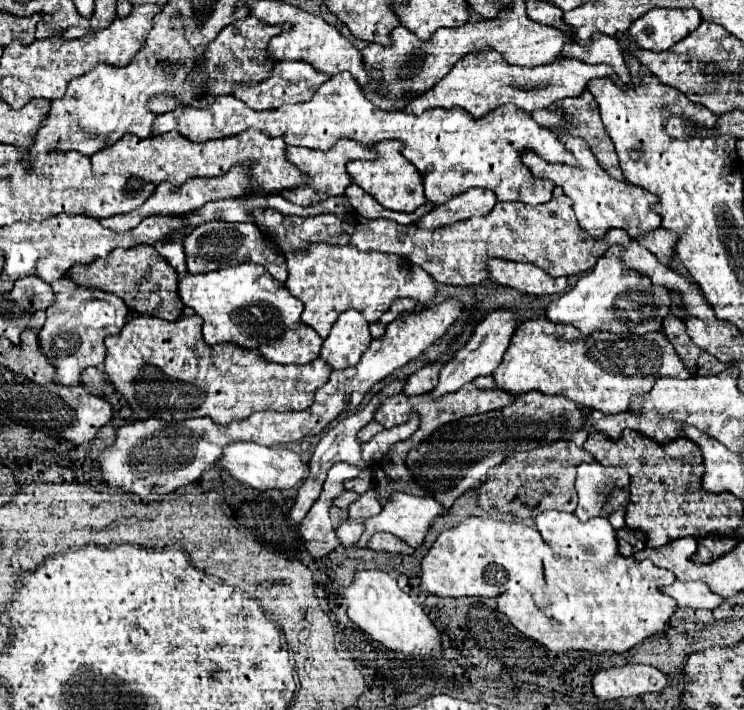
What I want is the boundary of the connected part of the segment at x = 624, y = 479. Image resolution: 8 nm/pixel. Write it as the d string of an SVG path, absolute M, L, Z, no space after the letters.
M581 462L577 466L577 480L575 490L579 494L579 504L575 508L575 516L581 522L587 522L589 518L609 518L615 510L627 508L629 502L629 472L625 466L603 466L599 462Z

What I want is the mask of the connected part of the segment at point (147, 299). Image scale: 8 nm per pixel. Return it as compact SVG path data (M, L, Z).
M133 246L133 248L115 248L105 260L95 260L87 266L71 266L67 270L67 278L75 282L77 274L77 284L93 290L103 290L103 292L113 292L119 298L125 300L125 304L139 312L139 314L151 314L159 316L163 320L179 320L183 302L177 292L177 272L175 268L155 250L155 246Z

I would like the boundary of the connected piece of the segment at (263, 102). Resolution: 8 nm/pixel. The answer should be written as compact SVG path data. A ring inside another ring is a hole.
M277 60L269 72L271 74L261 82L235 84L233 96L237 100L245 102L253 110L271 110L271 108L279 108L283 104L307 102L307 98L311 98L311 94L315 94L315 90L325 82L325 78L329 78L329 74L319 74L313 66L307 66L307 62L281 62L281 60Z

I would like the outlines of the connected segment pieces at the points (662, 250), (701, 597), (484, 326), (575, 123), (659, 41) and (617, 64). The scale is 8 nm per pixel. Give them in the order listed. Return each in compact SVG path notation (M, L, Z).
M657 228L655 232L645 236L645 246L657 256L663 258L663 264L669 266L669 258L673 254L673 246L675 246L675 234L671 234L669 230Z
M673 582L667 586L667 596L677 600L679 608L717 608L723 598L713 594L703 582Z
M505 310L491 312L483 322L477 324L471 340L441 368L439 384L431 392L427 392L427 396L441 398L441 396L451 394L451 392L459 390L461 386L473 382L477 376L491 376L495 372L495 366L501 364L501 358L509 346L513 330L515 330L515 318L509 312L505 312Z
M583 92L581 96L575 96L575 98L567 98L565 102L557 102L555 106L549 106L547 110L539 110L533 114L535 122L545 126L547 122L563 122L563 126L571 126L571 130L575 130L575 134L579 134L581 138L587 140L587 144L591 146L593 154L599 158L599 164L609 170L609 174L613 178L619 178L619 180L625 180L621 170L619 170L619 160L617 160L617 154L615 154L615 148L613 148L613 142L601 122L601 114L599 114L599 106L593 98L591 92Z
M653 8L631 24L629 34L633 34L641 48L651 52L663 52L669 50L673 44L681 42L699 24L699 10Z
M595 34L595 42L591 46L567 46L567 50L563 50L563 58L585 58L587 64L605 62L613 66L621 82L629 82L629 70L619 50L619 42L613 36Z

